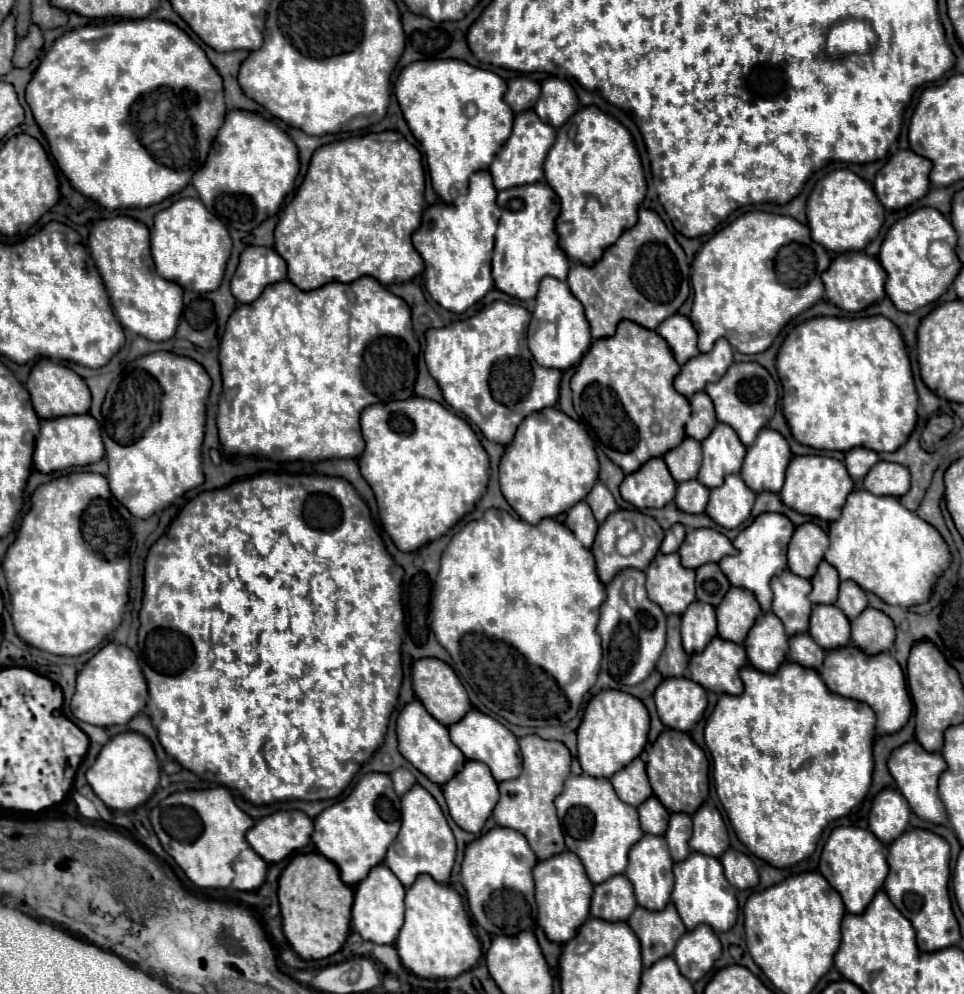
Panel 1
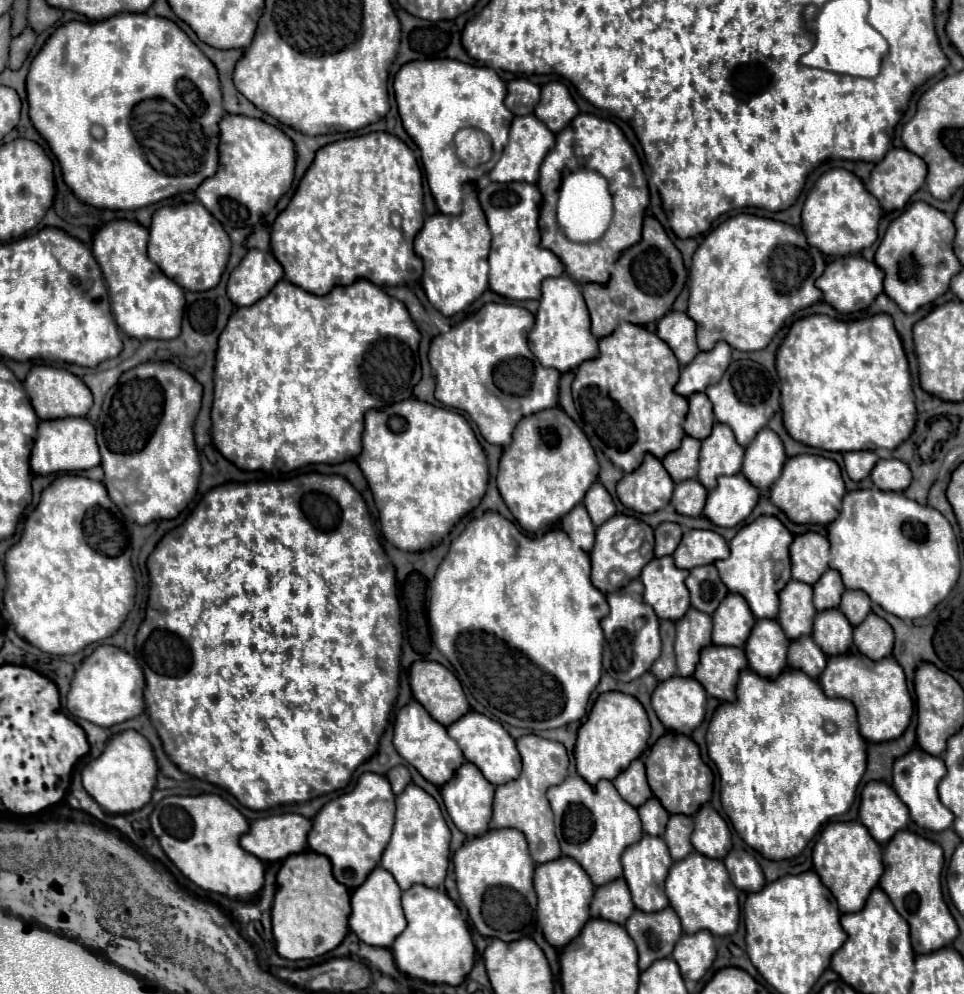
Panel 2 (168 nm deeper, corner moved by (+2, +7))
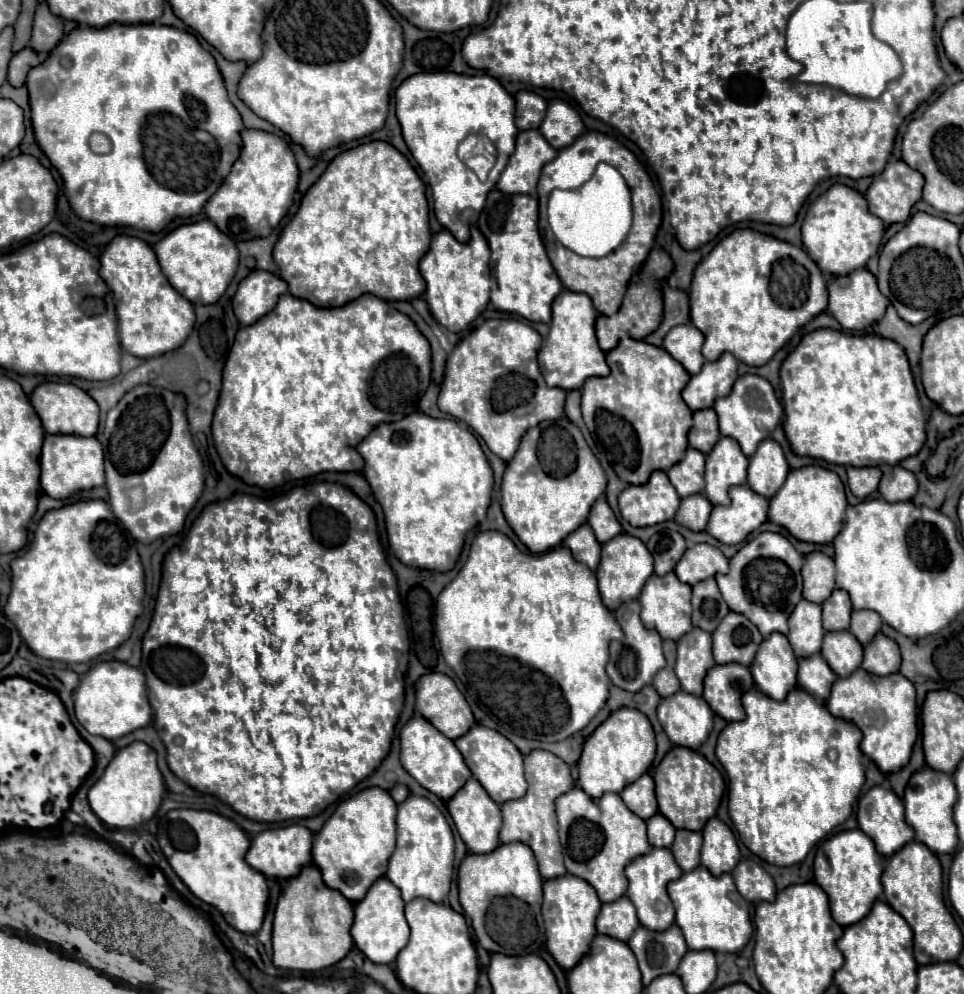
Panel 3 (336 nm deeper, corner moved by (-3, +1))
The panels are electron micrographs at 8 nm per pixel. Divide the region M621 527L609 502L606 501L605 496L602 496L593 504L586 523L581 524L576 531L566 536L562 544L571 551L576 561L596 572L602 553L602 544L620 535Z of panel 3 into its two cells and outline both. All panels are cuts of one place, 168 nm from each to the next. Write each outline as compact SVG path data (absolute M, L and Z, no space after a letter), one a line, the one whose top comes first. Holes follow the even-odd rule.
M605 496L600 497L593 504L586 522L591 526L595 538L601 544L608 543L613 537L622 533L622 526L619 524L615 512L612 511L612 507L606 501Z
M587 522L581 524L576 531L566 536L562 544L571 551L576 561L596 572L602 553L602 544L597 541L593 529Z

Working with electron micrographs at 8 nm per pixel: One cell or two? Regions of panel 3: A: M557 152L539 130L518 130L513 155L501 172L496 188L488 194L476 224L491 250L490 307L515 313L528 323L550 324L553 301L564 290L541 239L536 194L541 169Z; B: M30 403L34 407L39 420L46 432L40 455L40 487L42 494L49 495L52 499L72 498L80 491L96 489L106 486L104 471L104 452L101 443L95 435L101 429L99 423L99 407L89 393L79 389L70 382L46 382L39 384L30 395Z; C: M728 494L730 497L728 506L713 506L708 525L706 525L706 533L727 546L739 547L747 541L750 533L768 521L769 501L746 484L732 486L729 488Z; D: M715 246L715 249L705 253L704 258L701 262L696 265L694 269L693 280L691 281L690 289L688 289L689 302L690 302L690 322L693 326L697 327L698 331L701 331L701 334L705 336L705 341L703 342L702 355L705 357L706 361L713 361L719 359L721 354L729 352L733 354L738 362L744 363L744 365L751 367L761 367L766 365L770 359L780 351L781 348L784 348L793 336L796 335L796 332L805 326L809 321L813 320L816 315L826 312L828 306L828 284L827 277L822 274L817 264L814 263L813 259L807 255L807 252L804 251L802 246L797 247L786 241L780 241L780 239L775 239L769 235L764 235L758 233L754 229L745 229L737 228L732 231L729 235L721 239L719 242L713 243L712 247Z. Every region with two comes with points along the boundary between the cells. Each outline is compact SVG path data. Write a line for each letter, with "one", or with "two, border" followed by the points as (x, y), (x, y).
A: two, border (495, 188), (498, 188), (505, 194), (523, 193), (536, 196)
B: two, border (46, 434), (70, 434), (94, 436)
C: one
D: one

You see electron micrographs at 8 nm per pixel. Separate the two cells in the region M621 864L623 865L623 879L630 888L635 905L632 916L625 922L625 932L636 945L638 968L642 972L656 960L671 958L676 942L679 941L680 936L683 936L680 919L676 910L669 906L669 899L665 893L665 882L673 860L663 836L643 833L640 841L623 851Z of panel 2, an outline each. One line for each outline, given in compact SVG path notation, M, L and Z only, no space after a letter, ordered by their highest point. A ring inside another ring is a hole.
M643 833L640 841L628 846L623 851L621 864L623 865L623 879L630 888L635 909L652 913L669 907L669 899L665 893L665 882L673 860L663 836Z
M672 906L652 913L633 910L625 922L625 932L636 945L641 972L656 960L671 958L676 942L683 936L680 919Z

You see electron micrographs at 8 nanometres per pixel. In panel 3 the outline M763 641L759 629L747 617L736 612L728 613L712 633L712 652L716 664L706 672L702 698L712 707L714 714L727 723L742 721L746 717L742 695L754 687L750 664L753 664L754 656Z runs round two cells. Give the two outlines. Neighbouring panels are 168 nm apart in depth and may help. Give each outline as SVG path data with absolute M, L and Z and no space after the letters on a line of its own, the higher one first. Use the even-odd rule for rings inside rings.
M730 612L712 633L712 652L716 664L737 663L750 668L764 637L759 629L736 612Z
M737 663L715 664L706 672L702 698L727 723L742 721L746 717L742 695L753 687L750 668Z

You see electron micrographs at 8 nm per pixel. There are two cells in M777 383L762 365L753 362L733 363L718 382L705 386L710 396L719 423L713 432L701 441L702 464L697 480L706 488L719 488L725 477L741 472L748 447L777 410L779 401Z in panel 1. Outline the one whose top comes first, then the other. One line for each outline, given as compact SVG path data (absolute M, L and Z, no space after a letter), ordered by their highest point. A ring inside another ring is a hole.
M753 362L733 363L718 382L705 386L716 413L716 418L734 429L740 442L748 449L762 428L767 427L769 420L777 410L779 401L777 383L762 365Z
M719 422L713 432L701 441L702 464L697 480L706 488L719 488L725 477L741 472L747 448L734 429Z

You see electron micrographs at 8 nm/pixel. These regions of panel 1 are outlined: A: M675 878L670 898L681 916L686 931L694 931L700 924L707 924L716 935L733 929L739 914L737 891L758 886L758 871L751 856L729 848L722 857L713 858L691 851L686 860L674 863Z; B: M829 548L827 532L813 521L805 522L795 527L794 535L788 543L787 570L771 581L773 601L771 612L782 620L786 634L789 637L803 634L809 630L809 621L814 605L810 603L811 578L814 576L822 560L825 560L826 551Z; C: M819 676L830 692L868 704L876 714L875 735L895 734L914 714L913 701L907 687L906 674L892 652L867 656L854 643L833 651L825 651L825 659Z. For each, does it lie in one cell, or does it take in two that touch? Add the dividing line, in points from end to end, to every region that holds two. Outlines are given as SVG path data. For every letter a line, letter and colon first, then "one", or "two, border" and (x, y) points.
A: two, border (719, 858), (725, 879), (737, 890)
B: two, border (787, 569), (796, 575), (810, 580)
C: one

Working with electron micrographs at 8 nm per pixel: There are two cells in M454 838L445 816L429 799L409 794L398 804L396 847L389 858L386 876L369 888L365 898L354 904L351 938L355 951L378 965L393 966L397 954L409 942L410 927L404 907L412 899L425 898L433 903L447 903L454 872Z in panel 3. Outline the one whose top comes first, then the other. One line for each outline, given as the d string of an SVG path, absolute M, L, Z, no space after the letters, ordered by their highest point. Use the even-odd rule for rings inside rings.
M409 794L398 804L396 847L389 858L387 879L398 887L406 903L425 898L433 903L447 903L454 872L454 838L445 816L429 799Z
M387 876L375 881L365 898L354 904L354 923L350 933L355 951L361 952L372 963L393 966L399 951L409 942L410 927L404 907L405 901L401 898L401 892Z

